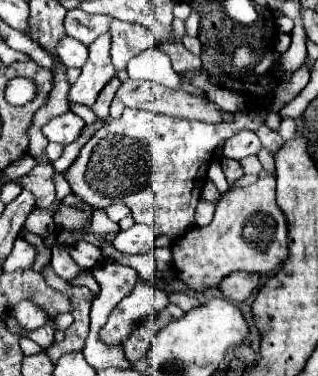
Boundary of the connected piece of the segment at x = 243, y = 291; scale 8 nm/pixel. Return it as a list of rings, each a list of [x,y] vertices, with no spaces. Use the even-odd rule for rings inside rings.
[[[235,271],[227,275],[221,283],[219,289],[229,301],[245,301],[253,295],[253,291],[259,287],[261,275],[259,273],[245,273],[245,271]]]

